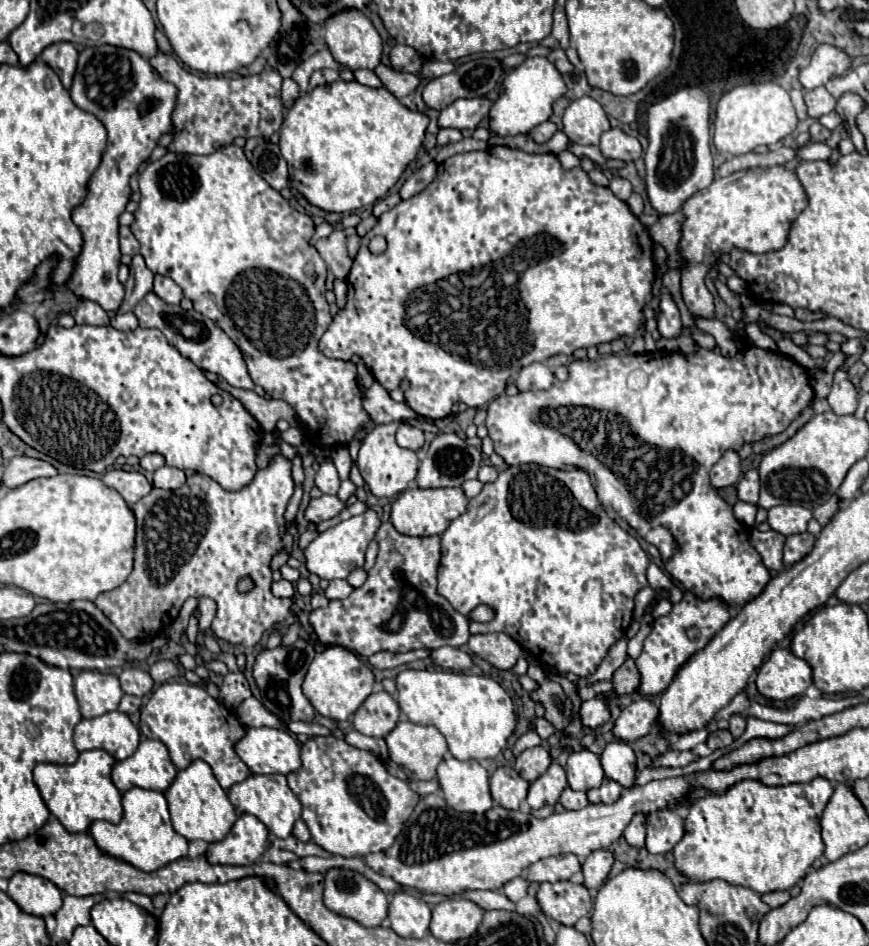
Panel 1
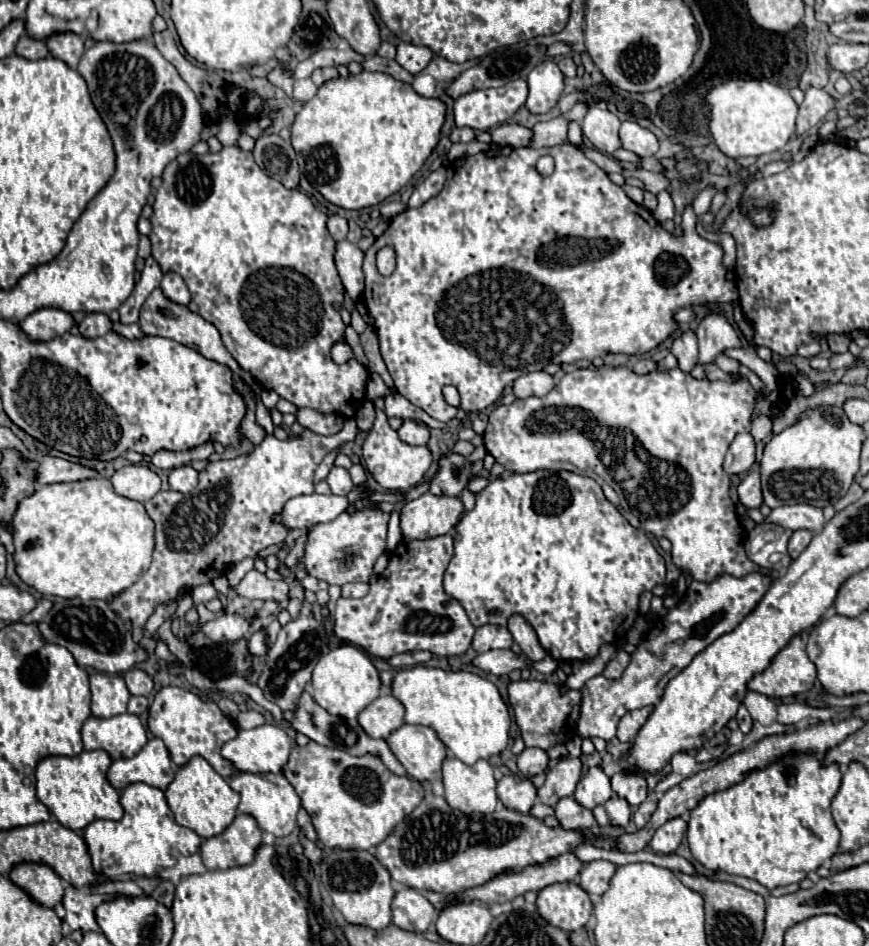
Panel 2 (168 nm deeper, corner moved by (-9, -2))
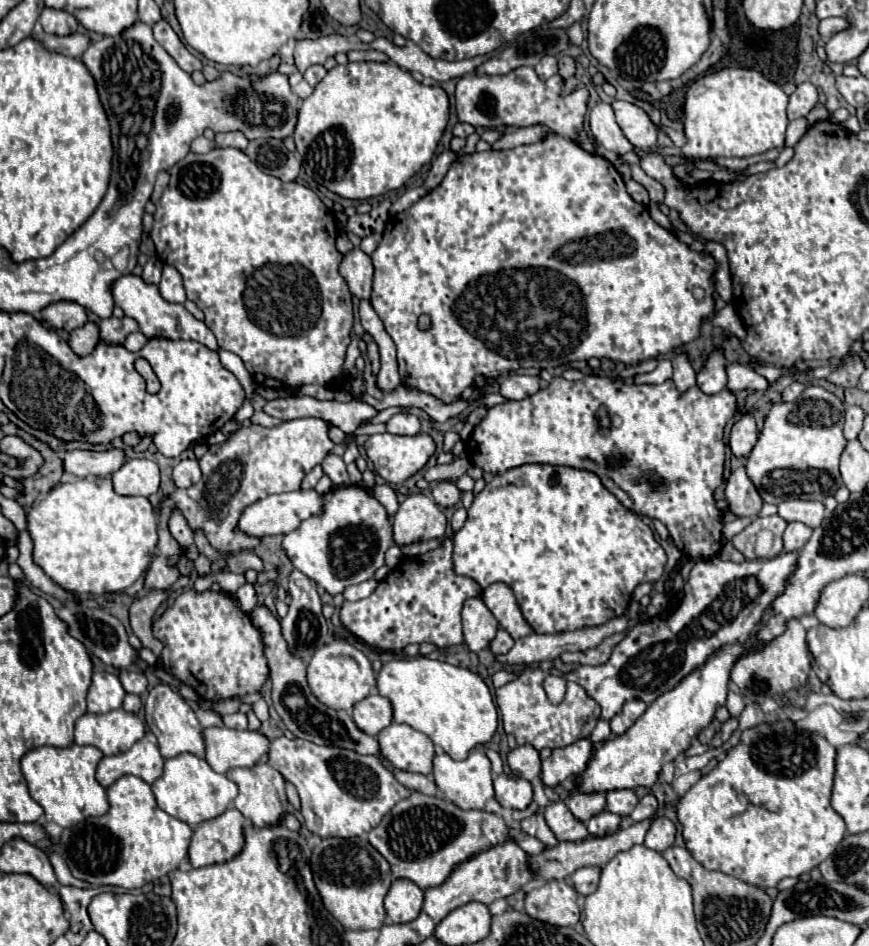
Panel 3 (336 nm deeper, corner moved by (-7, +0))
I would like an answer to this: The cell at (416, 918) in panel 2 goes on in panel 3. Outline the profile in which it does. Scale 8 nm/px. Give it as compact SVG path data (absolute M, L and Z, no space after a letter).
M395 879L385 897L387 915L393 923L409 923L415 917L419 917L423 899L423 889L417 887L413 881Z

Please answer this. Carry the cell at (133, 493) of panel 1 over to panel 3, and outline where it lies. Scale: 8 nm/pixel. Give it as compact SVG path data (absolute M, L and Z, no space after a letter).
M129 459L113 473L113 487L119 495L149 497L159 491L159 467L149 459Z

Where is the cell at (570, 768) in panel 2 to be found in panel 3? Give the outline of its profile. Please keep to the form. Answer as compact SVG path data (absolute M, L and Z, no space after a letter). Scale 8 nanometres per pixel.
M581 739L563 749L553 749L553 755L543 761L541 781L553 789L559 783L563 783L567 777L583 773L591 757L591 749L593 745L589 739Z

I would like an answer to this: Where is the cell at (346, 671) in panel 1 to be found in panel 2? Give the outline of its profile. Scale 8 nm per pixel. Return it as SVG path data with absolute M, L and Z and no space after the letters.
M343 643L337 649L323 655L317 667L313 669L311 695L331 715L355 719L371 701L379 697L379 689L381 689L379 673L371 663L369 655L349 643Z

